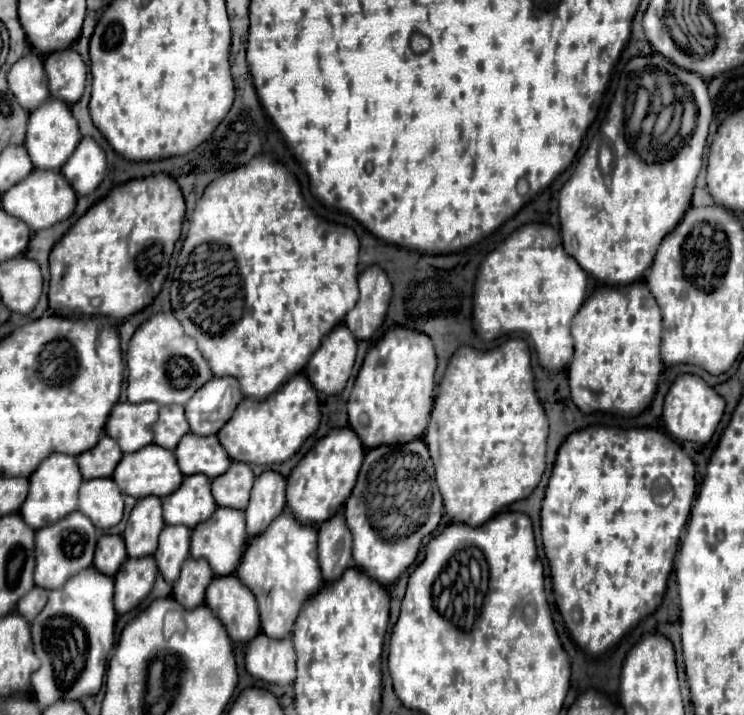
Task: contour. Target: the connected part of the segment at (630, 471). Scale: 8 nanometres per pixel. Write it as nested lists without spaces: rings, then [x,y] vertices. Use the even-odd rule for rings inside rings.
[[[587,426],[583,430],[577,430],[577,432],[569,434],[567,440],[561,444],[553,474],[551,474],[549,484],[547,484],[545,500],[543,500],[543,506],[541,506],[541,536],[543,536],[545,556],[547,556],[549,566],[551,566],[553,592],[555,592],[557,608],[563,614],[573,640],[585,652],[599,654],[599,652],[609,650],[611,646],[615,646],[621,640],[623,634],[633,630],[639,624],[641,618],[655,612],[655,608],[661,604],[665,588],[667,588],[669,574],[673,570],[677,544],[679,544],[681,532],[687,524],[695,499],[695,488],[697,488],[697,484],[695,484],[695,464],[693,464],[691,456],[681,446],[671,442],[671,438],[667,438],[663,432],[657,432],[653,428],[621,429],[607,426]]]

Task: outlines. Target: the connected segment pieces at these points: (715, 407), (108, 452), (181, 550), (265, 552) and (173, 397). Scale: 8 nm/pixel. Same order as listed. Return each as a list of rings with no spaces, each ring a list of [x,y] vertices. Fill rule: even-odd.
[[[681,374],[671,384],[665,406],[663,406],[663,424],[669,436],[677,442],[693,440],[693,442],[709,442],[717,424],[721,422],[721,416],[725,412],[725,400],[699,376],[695,374]]]
[[[105,434],[89,452],[77,456],[77,464],[85,480],[105,478],[113,474],[113,468],[117,466],[121,456],[123,452],[121,448],[117,448],[117,442]]]
[[[177,524],[177,526],[165,526],[159,536],[159,548],[155,552],[159,574],[173,584],[177,580],[177,572],[181,570],[181,564],[185,558],[189,558],[189,528]]]
[[[285,508],[265,532],[249,538],[235,574],[259,602],[261,630],[267,636],[291,634],[301,600],[323,586],[321,568],[317,564],[317,528],[313,524],[301,524]]]
[[[171,310],[167,312],[157,312],[153,314],[149,320],[145,320],[133,334],[133,338],[129,340],[129,348],[127,348],[127,398],[131,404],[139,404],[145,400],[153,400],[161,406],[165,404],[185,404],[193,392],[197,392],[197,388],[201,388],[211,376],[211,368],[207,364],[207,360],[201,356],[197,342],[185,334],[181,322],[175,318],[175,314]],[[173,356],[187,356],[195,366],[197,366],[197,374],[193,376],[191,384],[185,388],[177,388],[171,378],[167,376],[167,362]]]

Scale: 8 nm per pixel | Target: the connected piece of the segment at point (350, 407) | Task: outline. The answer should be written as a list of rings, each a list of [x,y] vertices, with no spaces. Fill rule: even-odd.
[[[395,326],[369,348],[347,404],[349,426],[361,436],[365,448],[415,440],[425,434],[435,398],[435,368],[433,342],[419,330]]]

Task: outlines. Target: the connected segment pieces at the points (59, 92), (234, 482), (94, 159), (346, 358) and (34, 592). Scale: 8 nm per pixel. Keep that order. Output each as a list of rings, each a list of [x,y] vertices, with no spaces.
[[[65,48],[47,54],[45,72],[53,98],[65,100],[67,104],[75,104],[81,98],[85,90],[87,68],[77,50]]]
[[[231,462],[229,470],[217,476],[213,486],[213,498],[219,506],[231,506],[237,510],[245,510],[249,504],[249,494],[255,482],[255,474],[245,462]]]
[[[83,136],[73,156],[69,156],[69,160],[63,164],[61,172],[69,180],[69,184],[73,184],[75,192],[85,196],[99,186],[105,168],[105,152],[101,150],[101,146],[91,136]]]
[[[337,324],[305,366],[305,376],[319,394],[339,394],[353,370],[357,340],[345,324]]]
[[[33,586],[19,602],[17,602],[17,612],[21,612],[21,616],[25,616],[29,622],[33,620],[33,616],[37,616],[37,612],[41,612],[41,608],[47,604],[47,590],[41,586]]]

